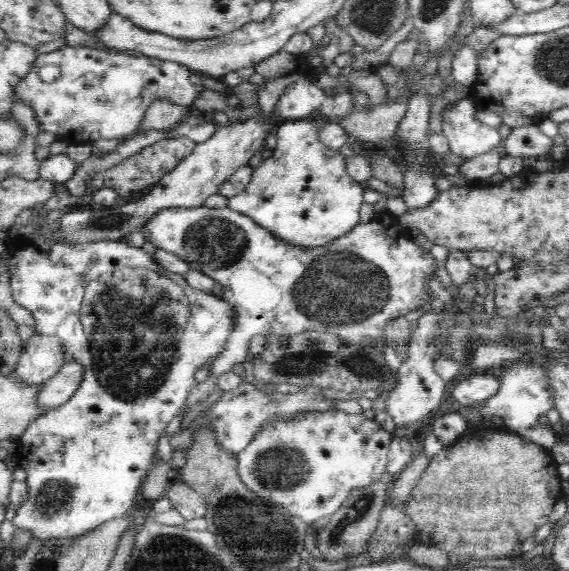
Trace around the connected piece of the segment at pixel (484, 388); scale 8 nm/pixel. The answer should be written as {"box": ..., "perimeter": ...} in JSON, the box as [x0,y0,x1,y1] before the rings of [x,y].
{"box":[453,376,497,407],"perimeter":[[[489,376],[465,377],[455,388],[453,388],[453,398],[462,407],[483,406],[486,400],[497,392],[497,379]]]}

